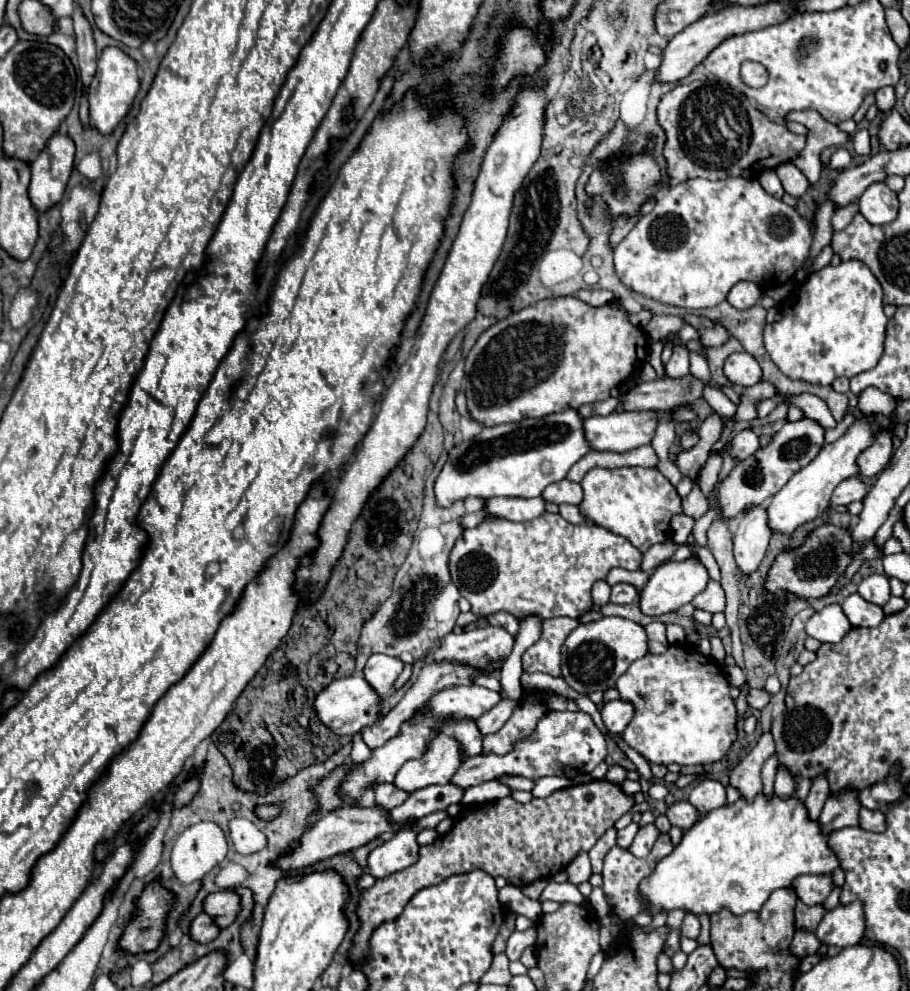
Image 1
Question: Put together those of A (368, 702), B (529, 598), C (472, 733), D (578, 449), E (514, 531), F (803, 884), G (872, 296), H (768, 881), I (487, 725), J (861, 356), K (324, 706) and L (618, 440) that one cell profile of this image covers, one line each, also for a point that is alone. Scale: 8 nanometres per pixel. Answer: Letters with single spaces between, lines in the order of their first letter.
A K
B E
C
D
F
G J
H
I
L

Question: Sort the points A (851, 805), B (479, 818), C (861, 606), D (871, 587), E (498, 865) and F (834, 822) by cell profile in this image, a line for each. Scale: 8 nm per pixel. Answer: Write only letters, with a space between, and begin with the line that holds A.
A F
B E
C
D

